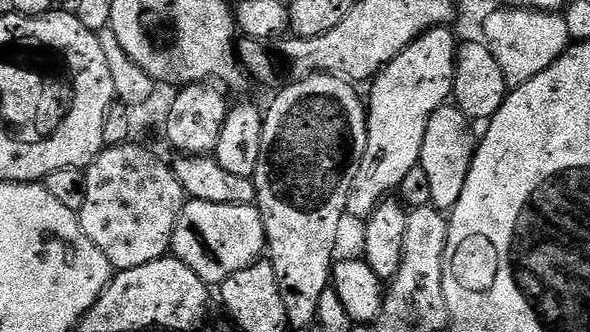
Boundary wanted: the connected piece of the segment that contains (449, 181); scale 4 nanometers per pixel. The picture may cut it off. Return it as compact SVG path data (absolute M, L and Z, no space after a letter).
M448 103L436 110L428 119L427 132L423 137L419 165L424 169L431 188L431 202L438 211L450 212L466 184L467 173L473 163L477 136L473 133L472 122L454 104Z

